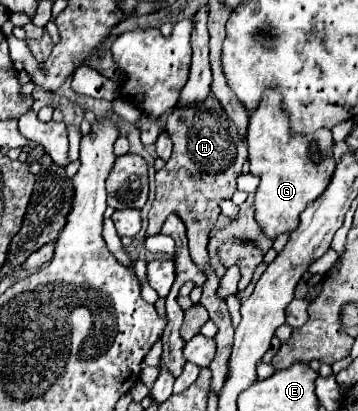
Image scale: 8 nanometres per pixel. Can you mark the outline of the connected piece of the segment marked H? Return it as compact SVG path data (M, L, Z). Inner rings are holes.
M209 94L209 100L205 100L205 104L201 104L201 108L183 110L177 106L173 110L173 114L169 114L165 128L167 128L167 134L175 146L173 146L173 154L171 154L169 162L155 174L155 200L149 210L147 236L161 234L161 226L165 224L169 214L177 214L183 220L183 224L187 226L191 258L197 264L197 268L207 276L207 280L203 284L201 304L207 308L211 320L219 328L219 332L215 336L217 354L209 364L209 370L213 372L211 390L219 392L221 384L225 382L227 360L229 360L229 352L233 346L233 322L231 322L231 314L227 310L225 300L217 294L219 278L217 278L213 266L209 264L207 244L209 244L209 234L215 228L217 218L221 214L219 202L229 200L233 196L233 192L237 190L235 180L241 174L241 166L247 160L247 144L245 144L245 140L241 140L237 136L237 128L233 128L233 124L229 122L225 112L221 110L219 100L213 94ZM193 176L203 178L203 180L193 182Z

